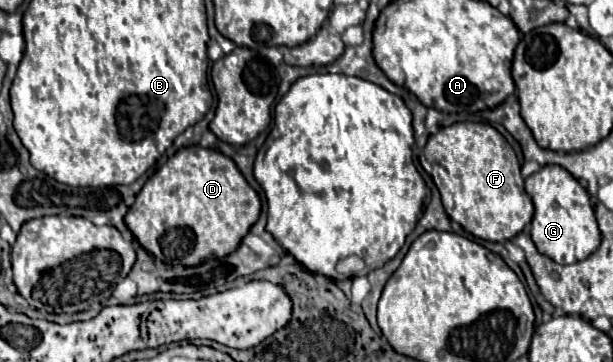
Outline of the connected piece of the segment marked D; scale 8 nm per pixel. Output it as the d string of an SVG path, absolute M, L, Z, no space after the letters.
M191 145L179 149L143 185L125 223L137 241L159 261L195 267L209 255L217 259L237 251L243 237L257 223L261 199L245 181L231 157Z

